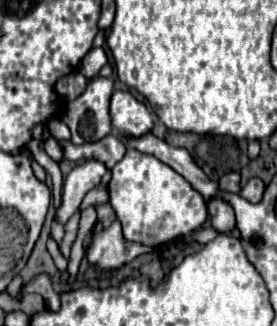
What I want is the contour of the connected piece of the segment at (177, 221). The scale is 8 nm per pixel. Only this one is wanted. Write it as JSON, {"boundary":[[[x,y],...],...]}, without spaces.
{"boundary":[[[128,146],[124,158],[112,168],[108,190],[124,238],[130,242],[142,242],[148,246],[166,244],[172,248],[176,238],[184,238],[198,230],[208,216],[204,198],[176,170],[150,154],[134,150],[132,146]]]}

